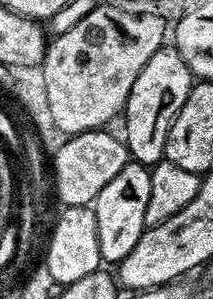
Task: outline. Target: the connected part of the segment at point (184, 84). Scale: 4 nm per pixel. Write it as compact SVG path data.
M163 47L142 64L140 75L136 75L128 85L124 102L126 113L126 135L124 142L129 156L137 164L153 167L166 156L166 144L172 123L184 107L184 99L188 99L190 88L196 83L196 78L190 72L188 63L173 47Z

